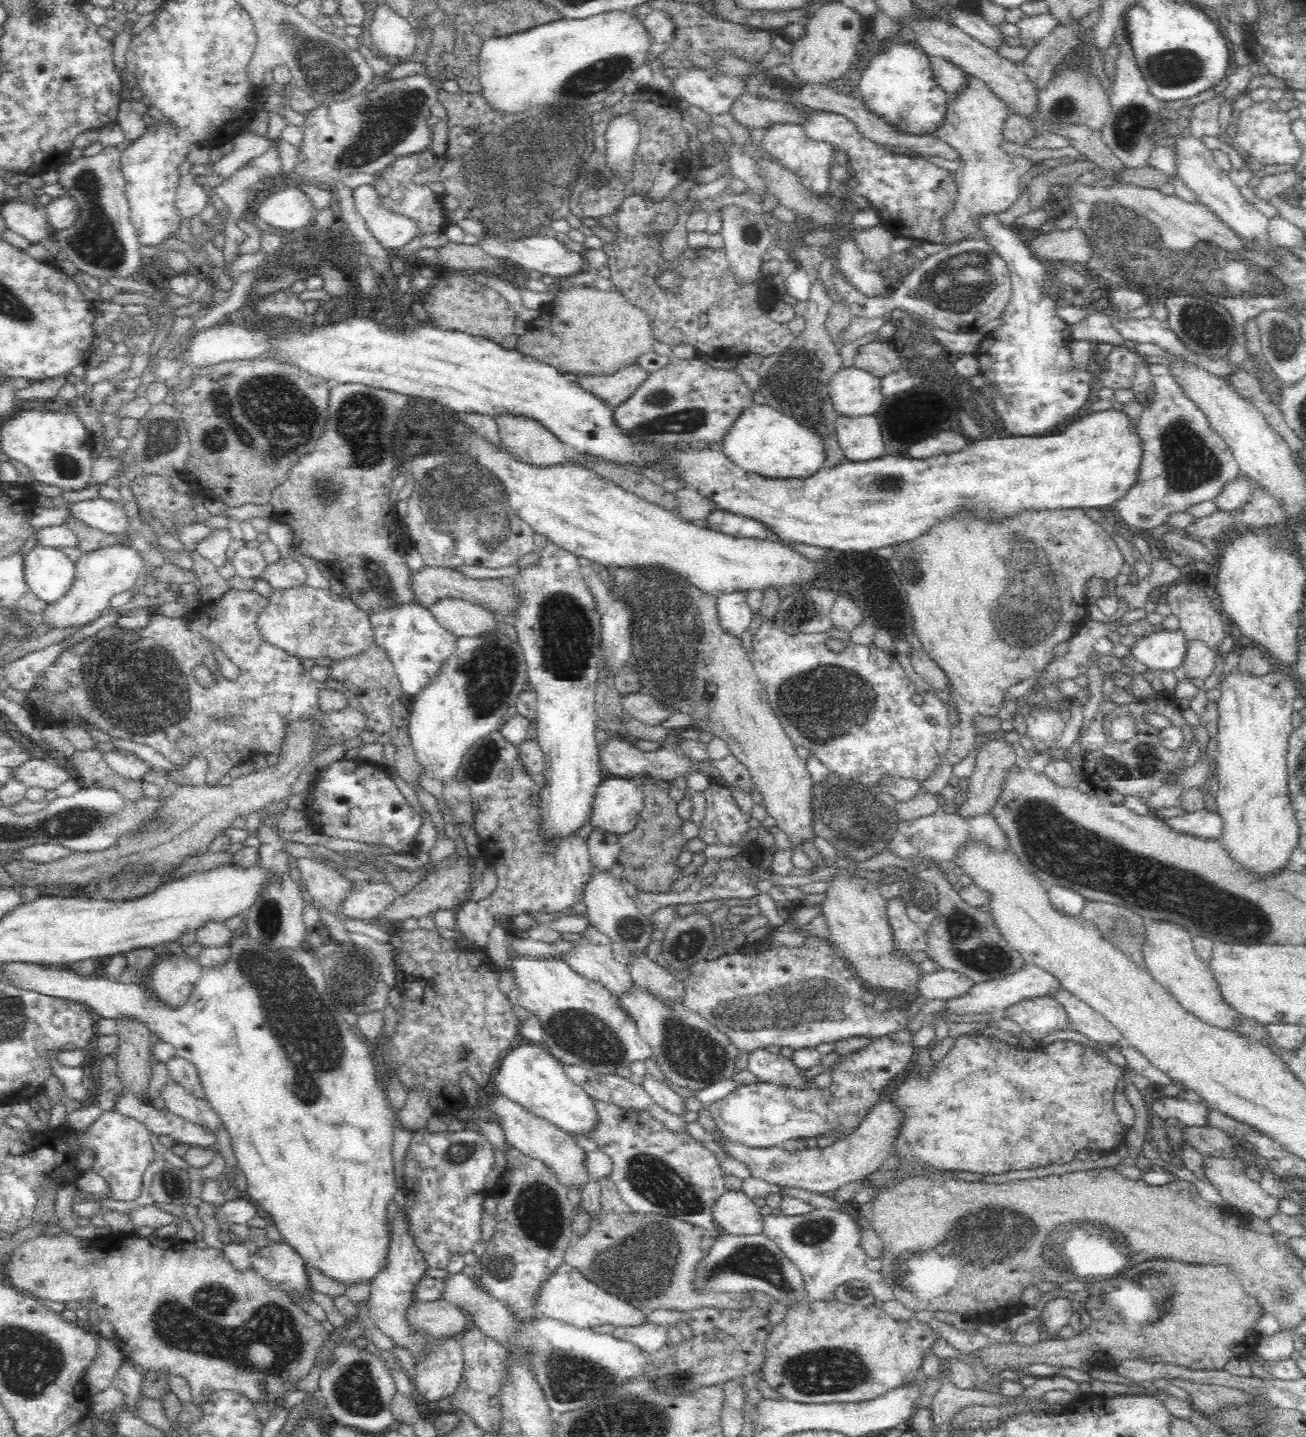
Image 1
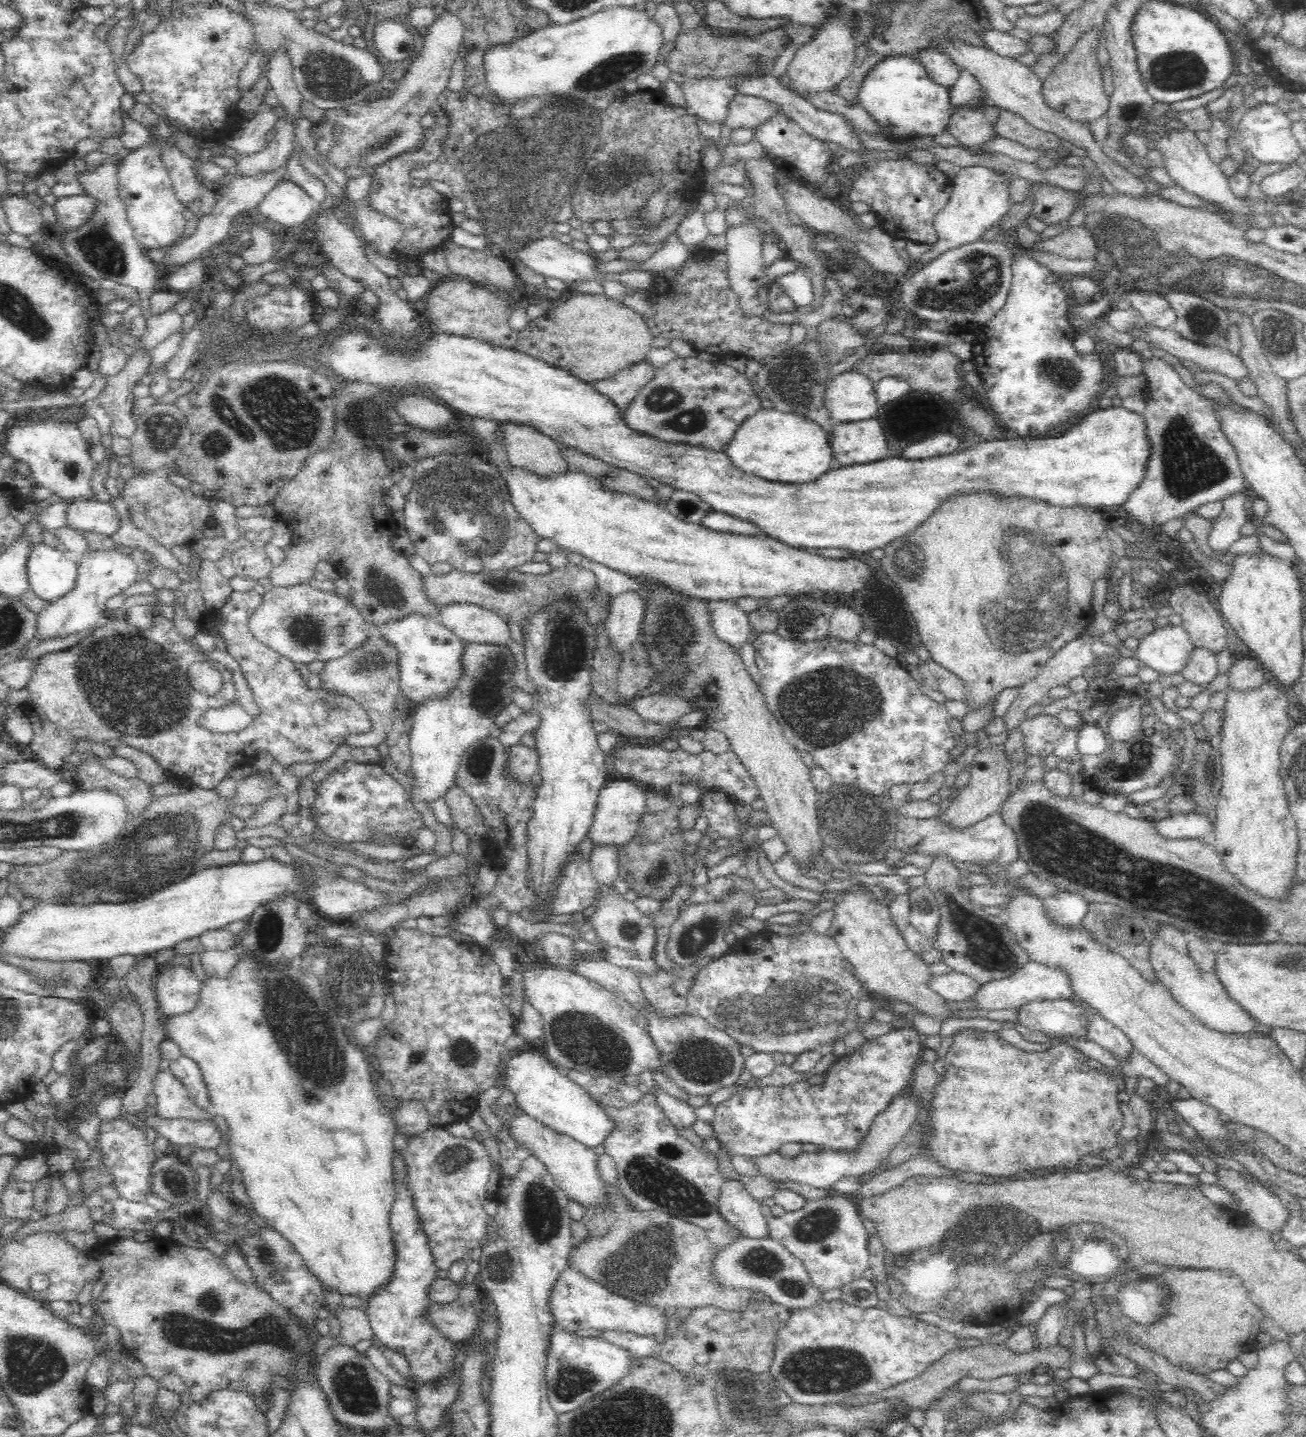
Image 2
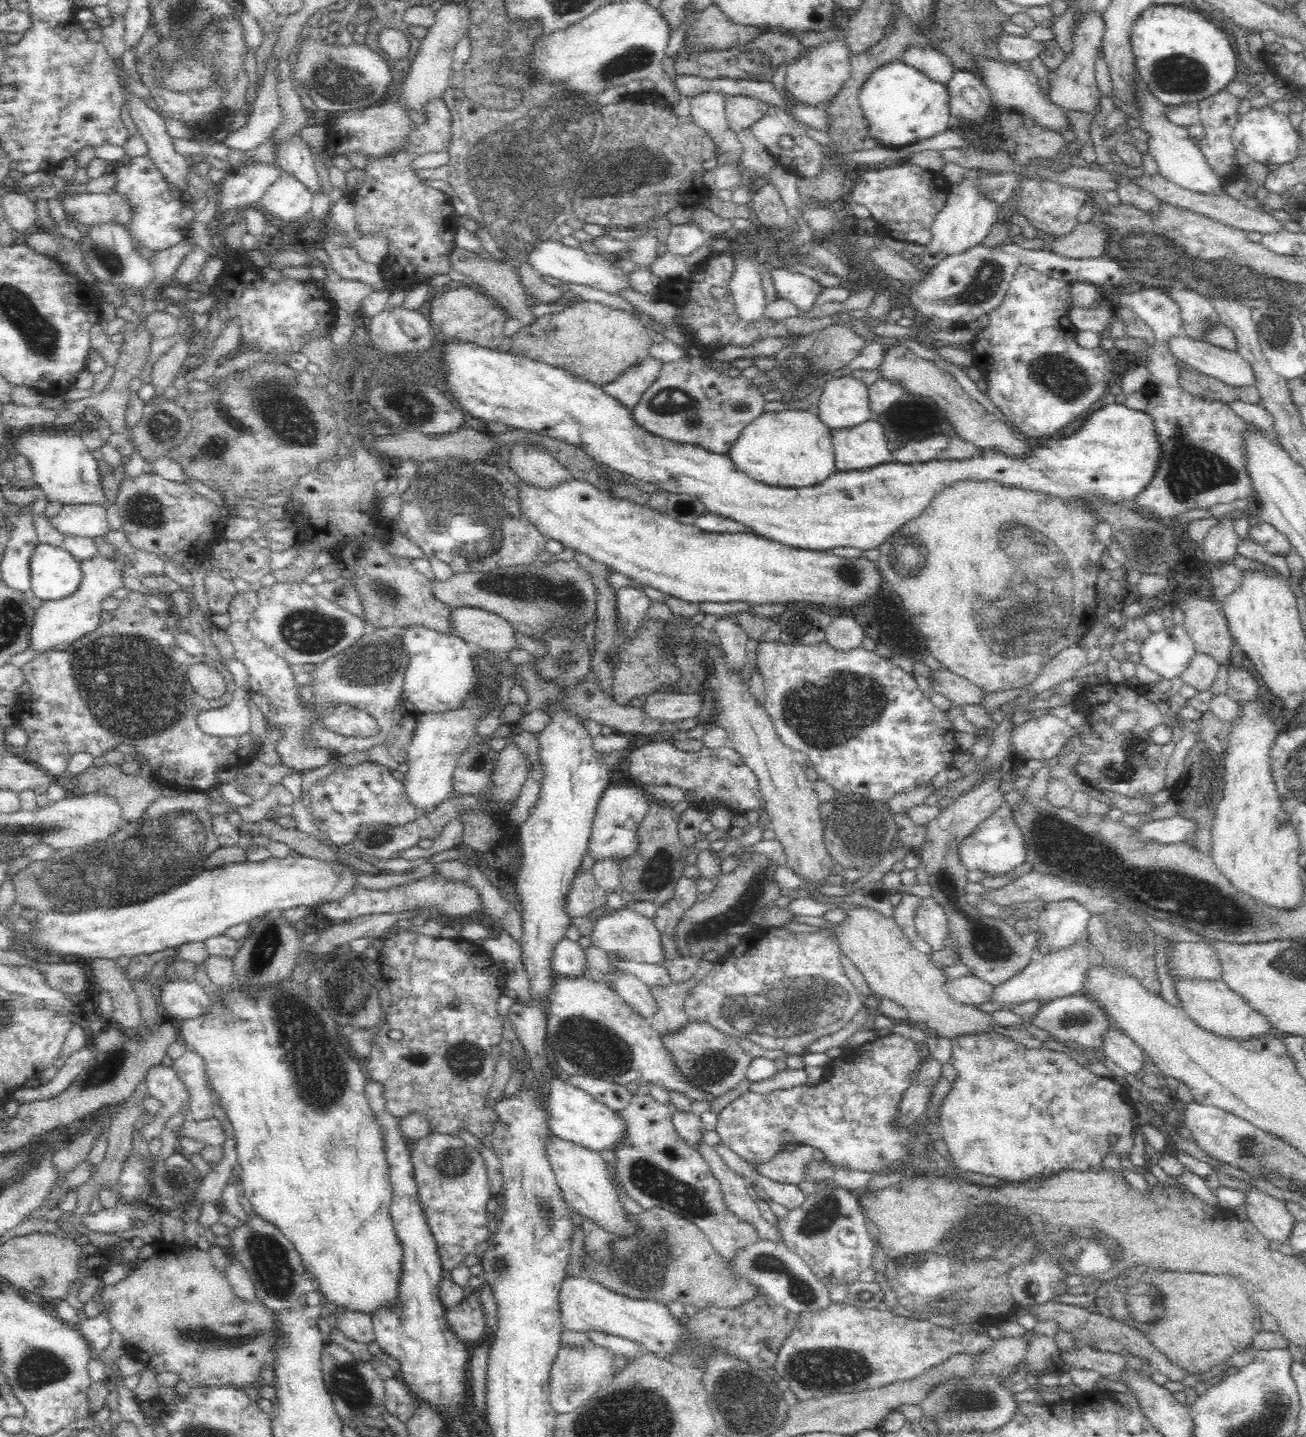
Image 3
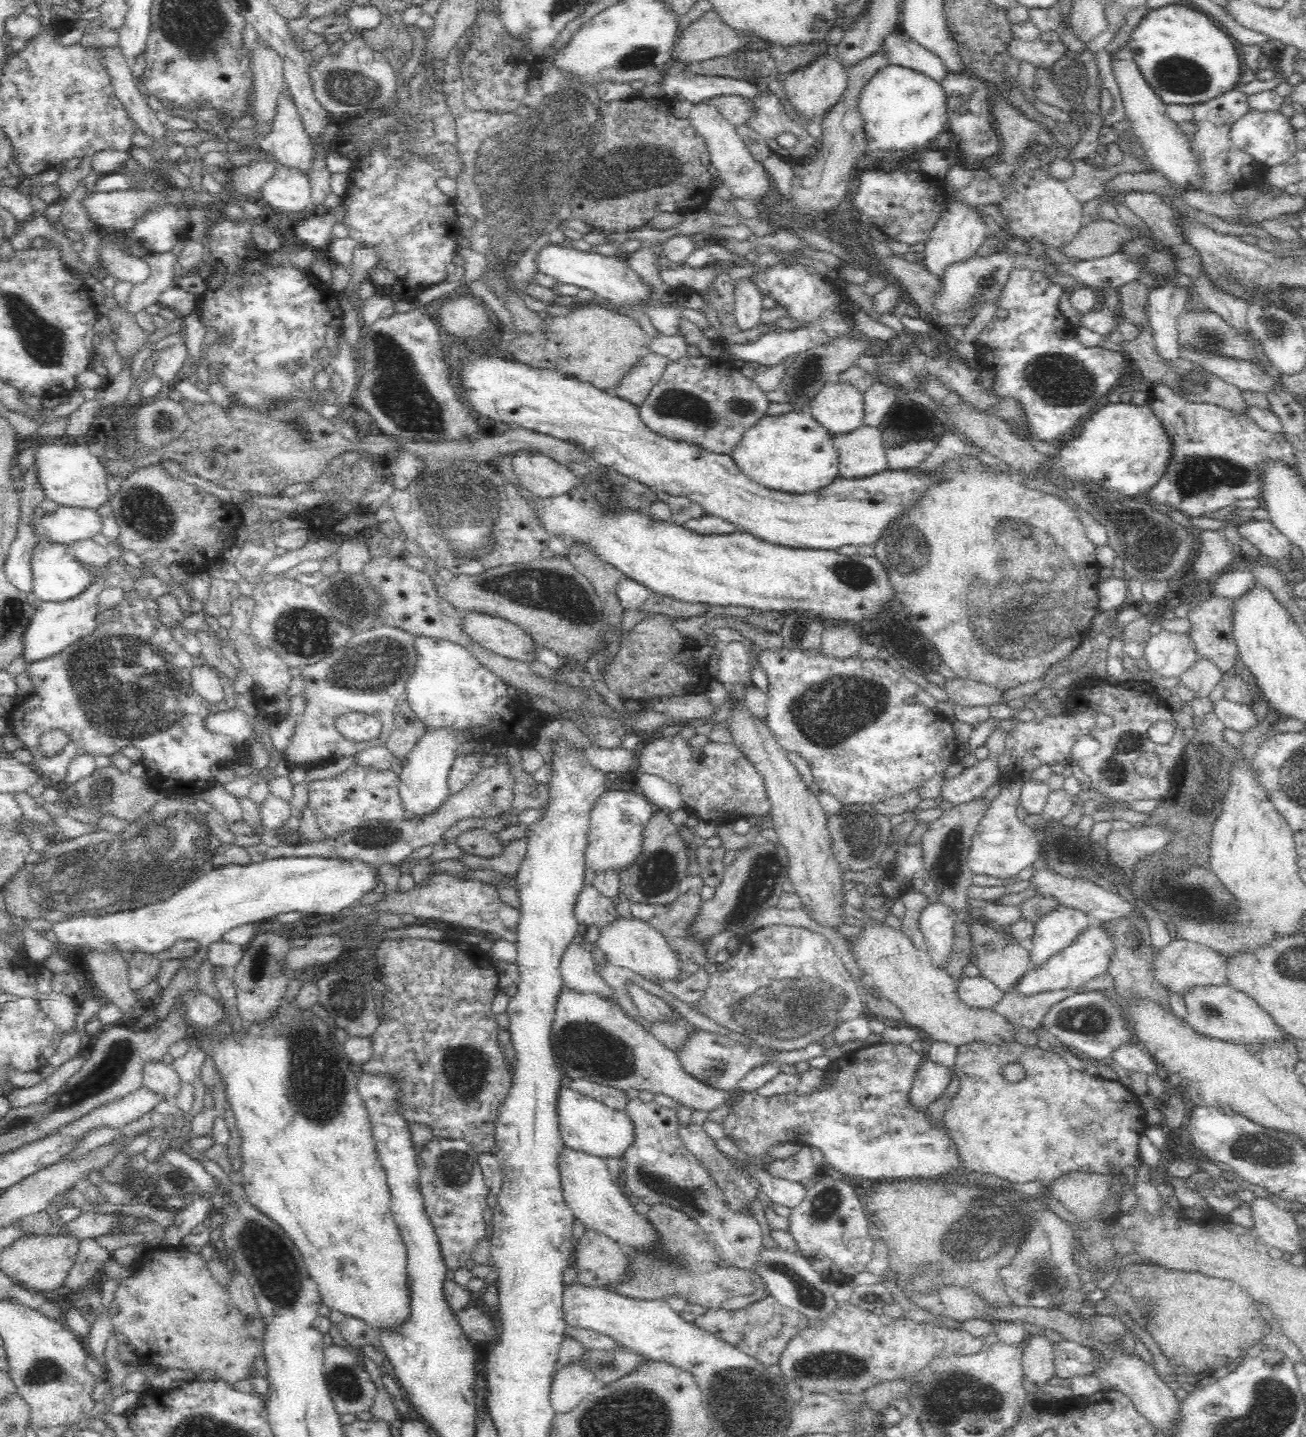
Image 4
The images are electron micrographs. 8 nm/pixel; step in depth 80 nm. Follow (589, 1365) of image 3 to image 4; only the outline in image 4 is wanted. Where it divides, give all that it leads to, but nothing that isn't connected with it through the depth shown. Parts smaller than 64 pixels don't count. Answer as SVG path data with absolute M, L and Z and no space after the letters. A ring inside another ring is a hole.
M582 1360L555 1370L557 1376L552 1380L550 1403L554 1412L562 1414L578 1406L591 1390L592 1374L582 1369Z

